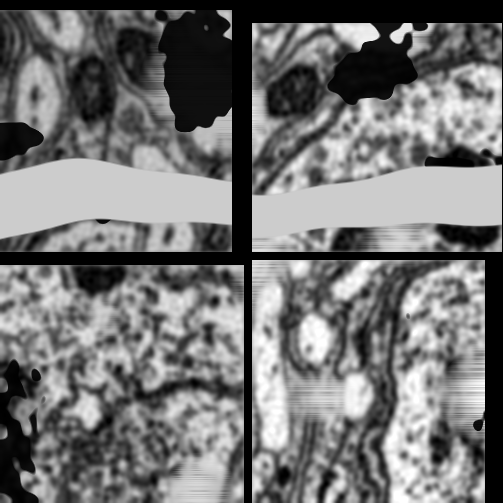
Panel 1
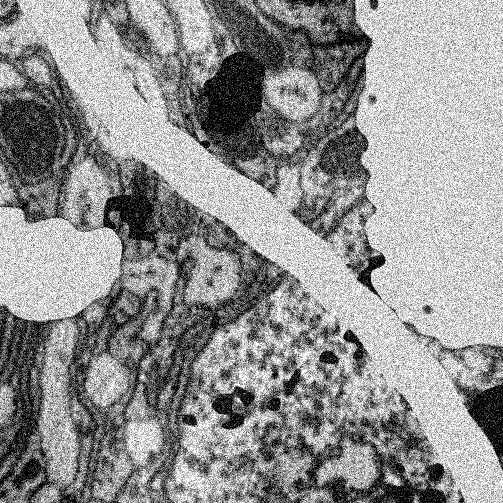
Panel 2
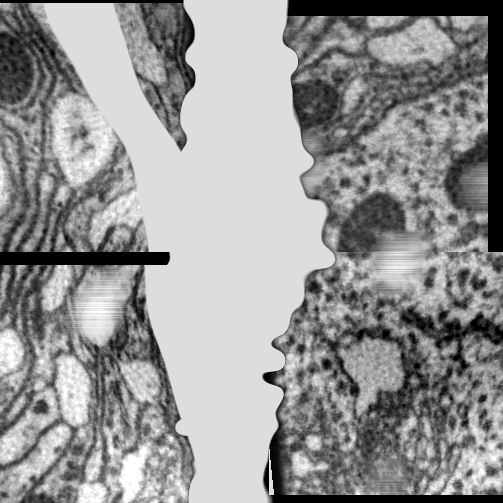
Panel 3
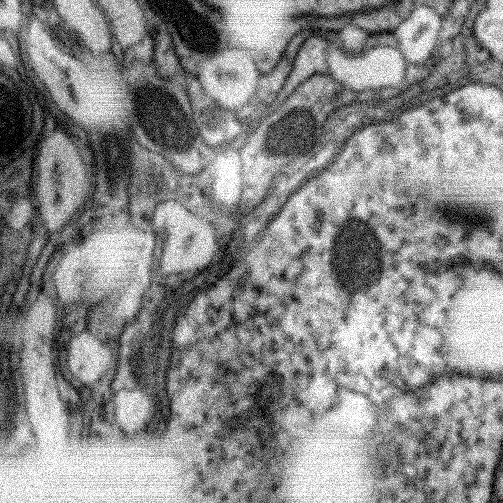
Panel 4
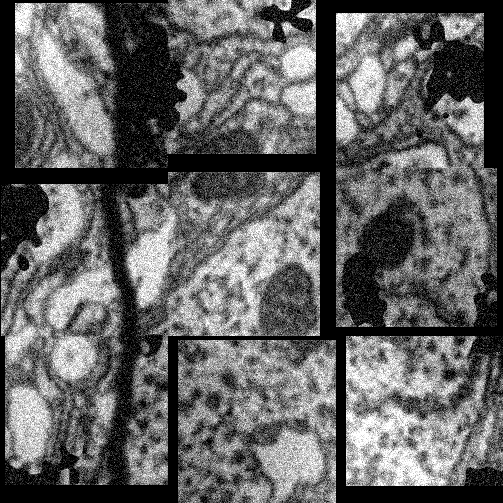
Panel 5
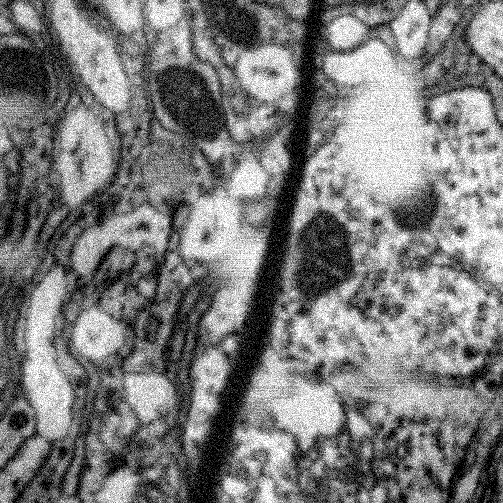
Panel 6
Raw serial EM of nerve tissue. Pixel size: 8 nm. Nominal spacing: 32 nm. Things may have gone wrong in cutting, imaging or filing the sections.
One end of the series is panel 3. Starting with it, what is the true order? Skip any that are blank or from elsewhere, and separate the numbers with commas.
3, 5, 6, 2, 4, 1

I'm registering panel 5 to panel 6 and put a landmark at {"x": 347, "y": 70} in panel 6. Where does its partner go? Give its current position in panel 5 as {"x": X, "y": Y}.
{"x": 304, "y": 100}

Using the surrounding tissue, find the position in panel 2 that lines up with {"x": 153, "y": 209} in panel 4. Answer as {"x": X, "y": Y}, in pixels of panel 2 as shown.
{"x": 177, "y": 241}

